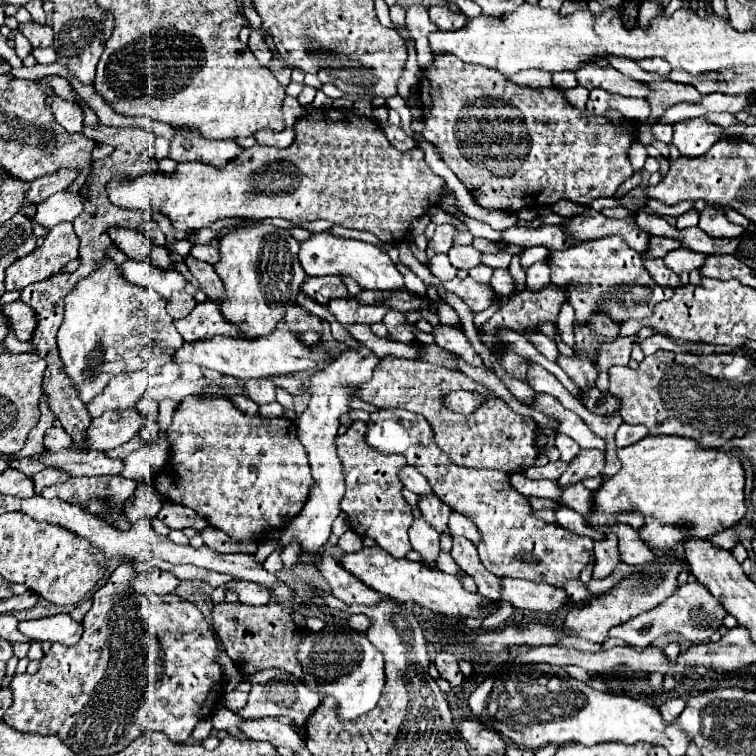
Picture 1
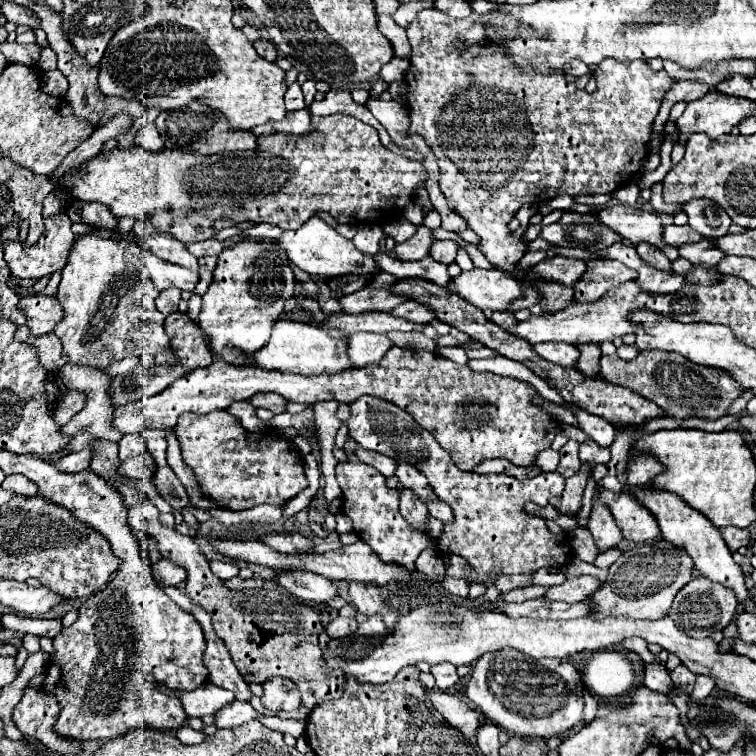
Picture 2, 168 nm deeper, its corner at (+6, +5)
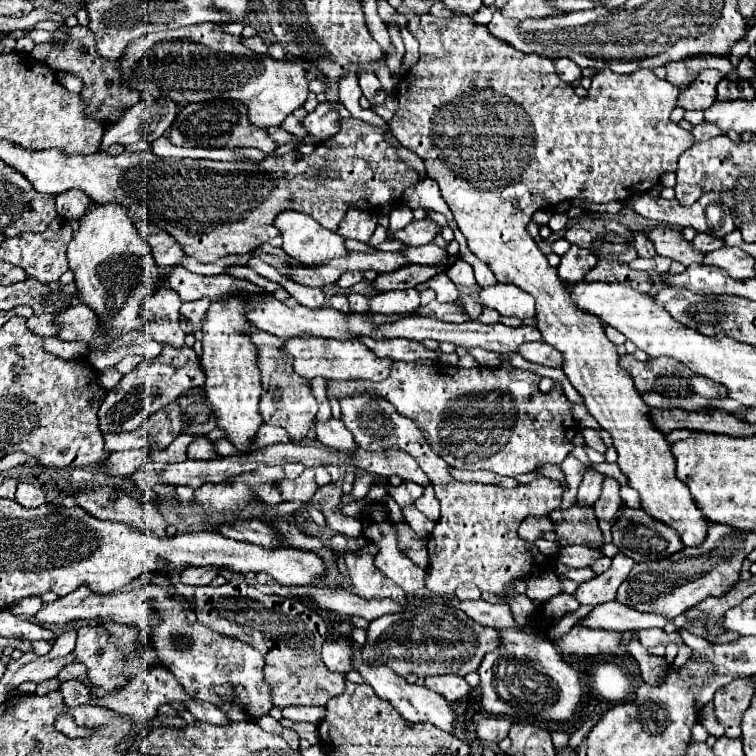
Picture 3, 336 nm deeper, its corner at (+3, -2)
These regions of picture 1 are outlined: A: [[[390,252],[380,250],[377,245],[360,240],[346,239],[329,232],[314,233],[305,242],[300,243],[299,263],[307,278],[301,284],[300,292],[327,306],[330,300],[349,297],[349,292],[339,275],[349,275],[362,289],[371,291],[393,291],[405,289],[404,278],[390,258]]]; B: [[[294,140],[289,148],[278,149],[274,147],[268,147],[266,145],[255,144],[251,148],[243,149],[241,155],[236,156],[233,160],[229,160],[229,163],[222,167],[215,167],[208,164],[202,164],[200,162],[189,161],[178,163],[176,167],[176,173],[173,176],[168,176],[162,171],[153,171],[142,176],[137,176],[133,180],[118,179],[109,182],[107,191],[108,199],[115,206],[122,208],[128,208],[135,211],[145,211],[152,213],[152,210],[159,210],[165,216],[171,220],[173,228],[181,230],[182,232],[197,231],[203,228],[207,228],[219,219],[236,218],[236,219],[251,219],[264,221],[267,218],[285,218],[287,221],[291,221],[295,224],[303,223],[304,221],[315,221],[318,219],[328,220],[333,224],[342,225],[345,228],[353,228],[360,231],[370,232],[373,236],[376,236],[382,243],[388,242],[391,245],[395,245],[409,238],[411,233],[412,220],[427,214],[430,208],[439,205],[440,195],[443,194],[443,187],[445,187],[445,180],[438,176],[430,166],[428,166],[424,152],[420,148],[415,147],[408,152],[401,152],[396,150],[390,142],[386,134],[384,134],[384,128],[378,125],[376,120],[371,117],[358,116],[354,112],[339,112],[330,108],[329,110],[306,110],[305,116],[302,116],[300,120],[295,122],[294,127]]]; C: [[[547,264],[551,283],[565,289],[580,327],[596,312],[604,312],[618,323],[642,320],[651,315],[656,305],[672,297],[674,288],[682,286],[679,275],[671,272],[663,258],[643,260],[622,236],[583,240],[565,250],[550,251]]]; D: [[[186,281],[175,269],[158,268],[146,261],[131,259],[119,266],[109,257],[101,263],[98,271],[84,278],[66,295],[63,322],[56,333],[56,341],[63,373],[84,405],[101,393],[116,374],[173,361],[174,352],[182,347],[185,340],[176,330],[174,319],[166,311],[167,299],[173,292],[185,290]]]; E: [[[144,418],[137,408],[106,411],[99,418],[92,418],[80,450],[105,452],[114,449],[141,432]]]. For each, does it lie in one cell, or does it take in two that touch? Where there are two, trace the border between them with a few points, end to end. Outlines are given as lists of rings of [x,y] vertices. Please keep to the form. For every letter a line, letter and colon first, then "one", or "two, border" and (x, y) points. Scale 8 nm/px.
A: two, border (338, 275), (328, 274), (307, 277)
B: one
C: two, border (643, 260), (643, 266), (651, 278), (660, 286), (668, 286), (672, 289)
D: two, border (119, 266), (121, 276), (129, 283), (153, 289), (166, 299)
E: one

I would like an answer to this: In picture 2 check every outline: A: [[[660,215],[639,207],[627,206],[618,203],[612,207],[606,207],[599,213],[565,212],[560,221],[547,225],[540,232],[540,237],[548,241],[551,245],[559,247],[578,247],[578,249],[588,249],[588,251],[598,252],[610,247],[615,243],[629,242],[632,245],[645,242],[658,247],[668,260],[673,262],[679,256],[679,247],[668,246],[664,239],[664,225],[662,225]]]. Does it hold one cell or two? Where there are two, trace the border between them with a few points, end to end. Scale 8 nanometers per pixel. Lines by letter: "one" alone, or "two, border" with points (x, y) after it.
A: two, border (597, 215), (605, 225), (614, 230), (625, 241)

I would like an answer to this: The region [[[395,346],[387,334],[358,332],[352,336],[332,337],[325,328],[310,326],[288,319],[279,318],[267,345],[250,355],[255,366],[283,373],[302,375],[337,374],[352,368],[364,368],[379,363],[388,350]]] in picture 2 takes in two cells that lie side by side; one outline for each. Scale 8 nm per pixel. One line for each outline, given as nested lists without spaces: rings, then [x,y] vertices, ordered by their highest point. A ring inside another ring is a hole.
[[[279,318],[267,345],[251,354],[250,361],[253,361],[257,367],[283,373],[337,374],[353,368],[348,355],[348,344],[349,336],[332,337],[326,333],[325,328]]]
[[[358,332],[349,336],[348,355],[353,368],[364,368],[379,363],[388,350],[395,346],[387,334]]]

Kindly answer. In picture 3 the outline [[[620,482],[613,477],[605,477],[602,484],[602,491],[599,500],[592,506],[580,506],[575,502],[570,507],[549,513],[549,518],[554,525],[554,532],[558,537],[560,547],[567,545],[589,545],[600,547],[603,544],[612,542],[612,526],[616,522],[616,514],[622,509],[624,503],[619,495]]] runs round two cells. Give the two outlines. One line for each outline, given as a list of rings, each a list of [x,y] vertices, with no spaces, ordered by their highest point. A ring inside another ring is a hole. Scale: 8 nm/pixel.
[[[605,477],[599,500],[593,503],[597,523],[602,533],[602,543],[612,542],[612,526],[616,522],[616,514],[624,503],[619,495],[620,482],[613,477]]]
[[[575,502],[570,507],[549,513],[560,547],[567,545],[589,545],[600,547],[602,533],[592,506],[580,506]]]

